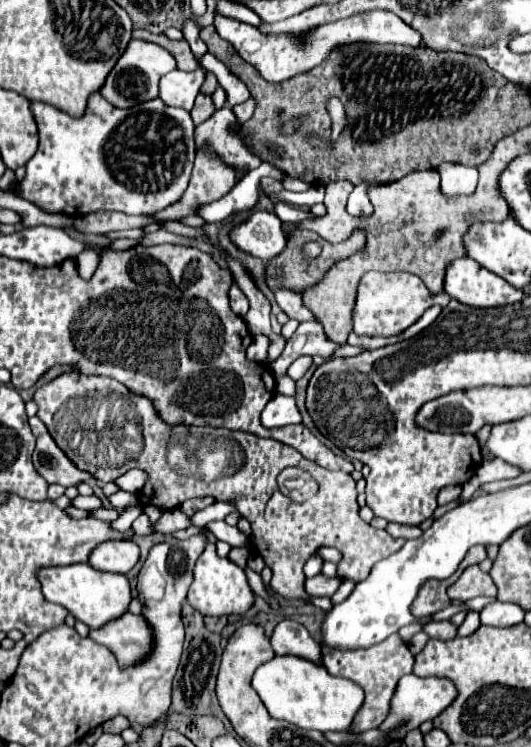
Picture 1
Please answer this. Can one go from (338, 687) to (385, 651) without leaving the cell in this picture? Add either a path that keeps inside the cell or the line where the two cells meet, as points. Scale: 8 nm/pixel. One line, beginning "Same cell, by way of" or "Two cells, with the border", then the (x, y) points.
Two cells, with the border (321, 664), (324, 665), (324, 668), (332, 676), (349, 678), (364, 691), (365, 698), (362, 707), (354, 716), (354, 721), (351, 725)

